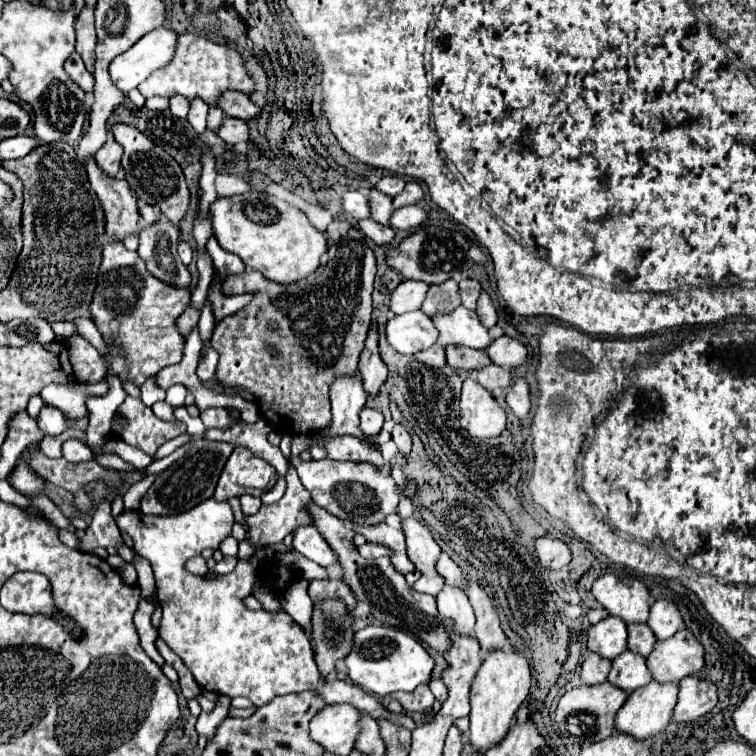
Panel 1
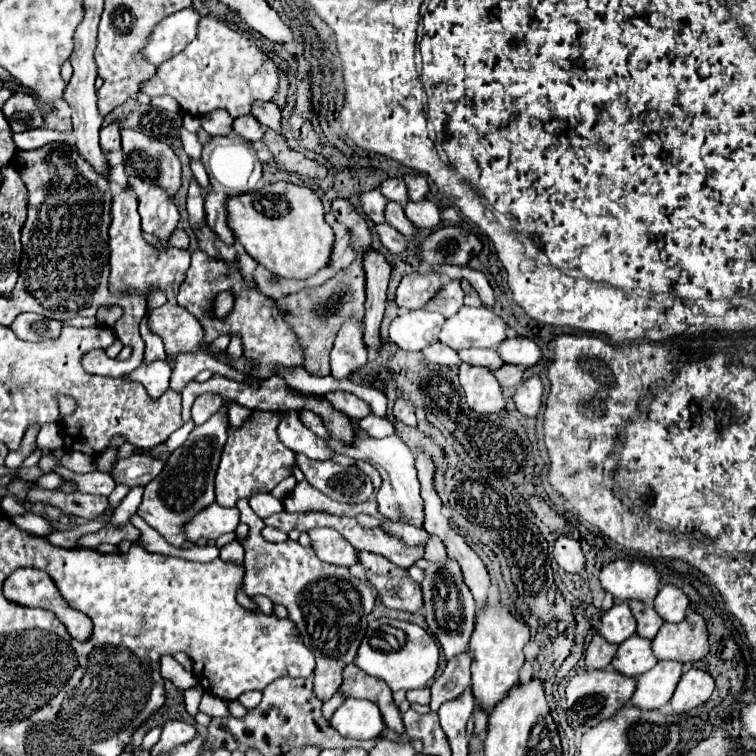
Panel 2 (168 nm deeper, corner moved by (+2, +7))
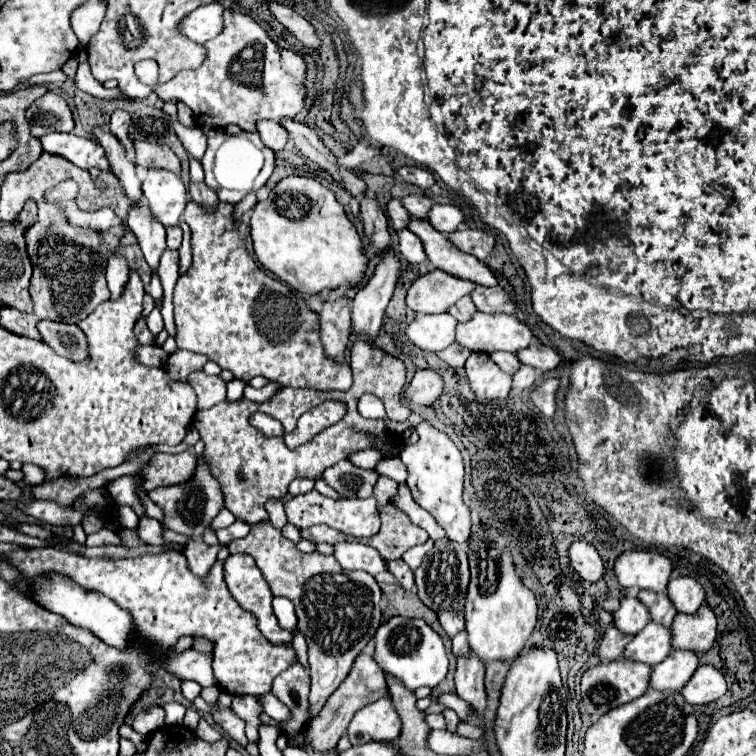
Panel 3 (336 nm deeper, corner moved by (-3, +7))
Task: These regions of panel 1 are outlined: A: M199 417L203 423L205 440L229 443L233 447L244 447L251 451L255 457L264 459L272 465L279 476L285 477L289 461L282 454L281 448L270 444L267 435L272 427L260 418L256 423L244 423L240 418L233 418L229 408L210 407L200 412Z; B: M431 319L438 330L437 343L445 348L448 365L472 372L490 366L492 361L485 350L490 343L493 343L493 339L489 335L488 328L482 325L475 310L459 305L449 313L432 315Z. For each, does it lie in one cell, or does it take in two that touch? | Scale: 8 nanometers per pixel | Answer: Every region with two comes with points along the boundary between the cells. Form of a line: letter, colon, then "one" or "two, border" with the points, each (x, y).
A: two, border (240, 419), (236, 424), (227, 428), (212, 427), (207, 429)
B: two, border (444, 347), (446, 345), (462, 345), (484, 350)

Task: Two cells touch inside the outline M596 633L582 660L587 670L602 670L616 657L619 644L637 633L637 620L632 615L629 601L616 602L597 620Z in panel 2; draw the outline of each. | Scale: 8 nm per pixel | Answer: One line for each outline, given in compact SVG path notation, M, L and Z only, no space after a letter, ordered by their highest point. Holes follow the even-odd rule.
M629 601L614 603L610 610L601 614L597 624L599 622L600 628L596 626L596 632L611 644L619 645L637 633L637 620L632 615Z
M596 632L587 647L582 658L587 670L602 670L611 665L619 645L609 643L600 633Z

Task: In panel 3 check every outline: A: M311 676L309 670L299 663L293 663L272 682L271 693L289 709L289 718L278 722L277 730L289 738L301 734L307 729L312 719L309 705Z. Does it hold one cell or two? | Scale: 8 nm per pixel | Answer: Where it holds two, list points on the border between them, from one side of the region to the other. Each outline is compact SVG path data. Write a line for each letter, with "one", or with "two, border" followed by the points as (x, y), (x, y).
A: one

